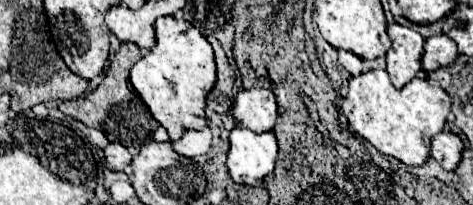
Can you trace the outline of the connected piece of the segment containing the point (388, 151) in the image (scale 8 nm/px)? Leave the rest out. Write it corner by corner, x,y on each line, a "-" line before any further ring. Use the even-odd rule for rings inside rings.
369,70
349,80
341,110
347,116
349,126
381,154
393,156
407,166
423,166
429,158
431,138
445,128
451,112
451,96
441,86
423,78
413,78
397,90
385,70

